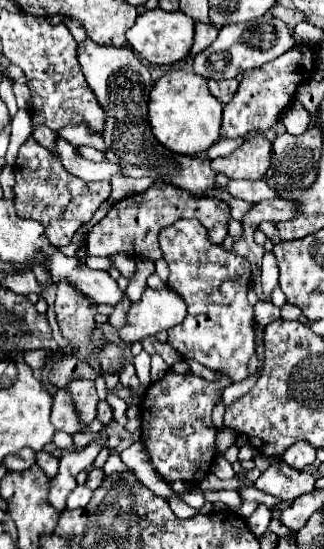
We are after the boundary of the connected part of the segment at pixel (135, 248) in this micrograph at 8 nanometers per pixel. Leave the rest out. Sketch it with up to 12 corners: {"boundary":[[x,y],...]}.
{"boundary":[[159,181],[87,233],[97,257],[155,261],[159,231],[197,219],[221,245],[229,207]]}

